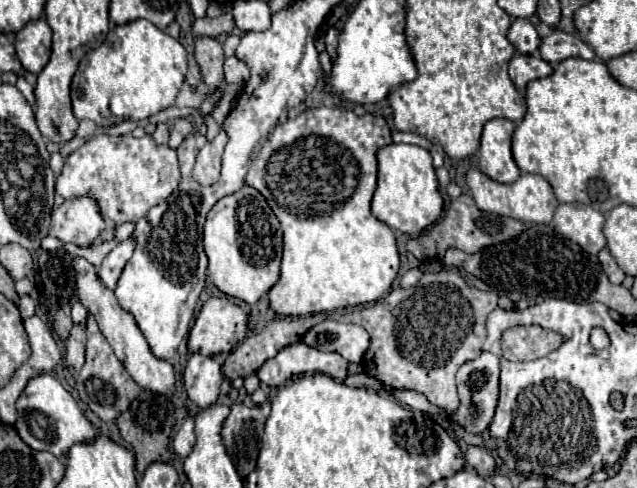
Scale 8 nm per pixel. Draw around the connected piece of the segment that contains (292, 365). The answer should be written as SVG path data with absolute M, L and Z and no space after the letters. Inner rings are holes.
M298 341L294 345L288 345L282 349L276 357L266 361L258 369L260 383L266 383L270 387L278 387L286 383L292 375L302 375L302 373L326 373L334 379L338 379L338 353L324 353L318 351L304 341Z

